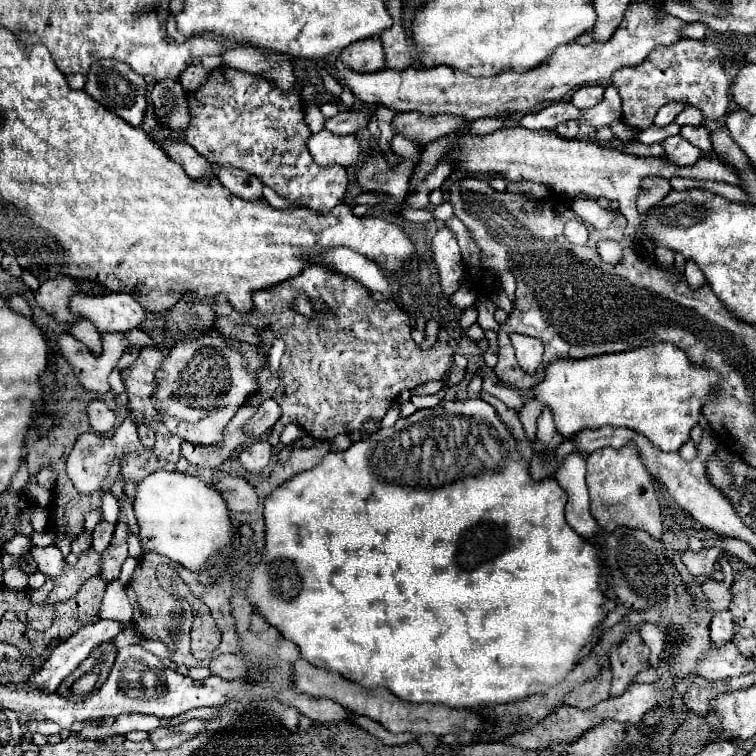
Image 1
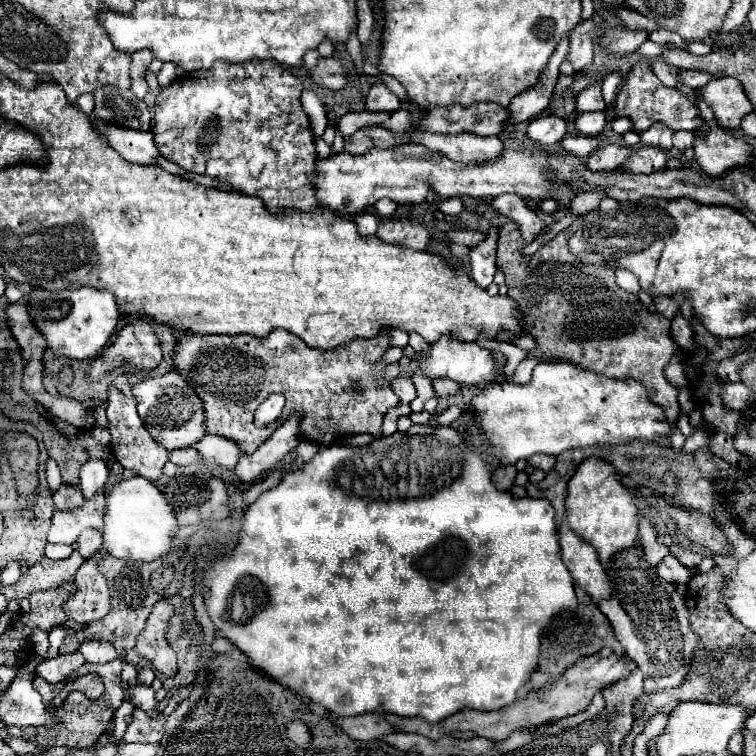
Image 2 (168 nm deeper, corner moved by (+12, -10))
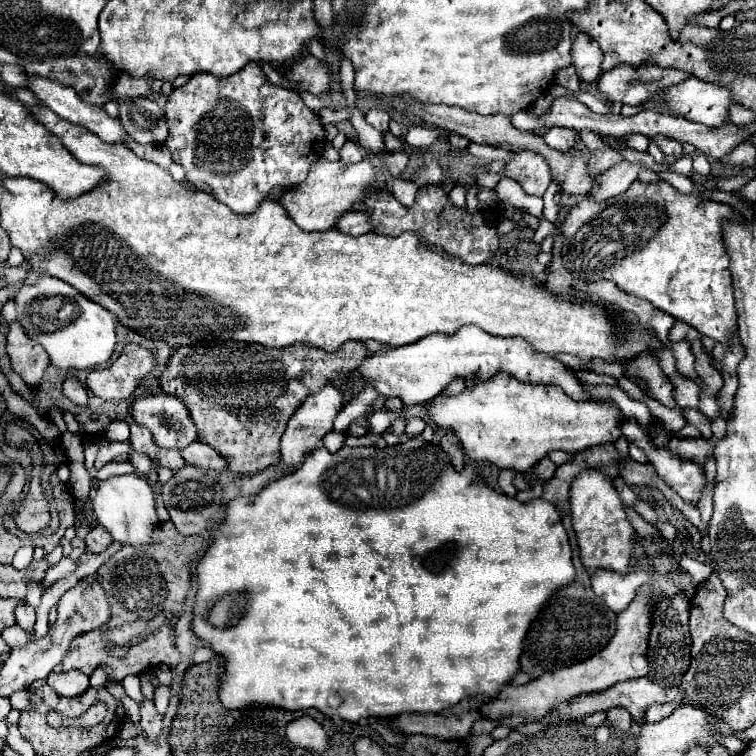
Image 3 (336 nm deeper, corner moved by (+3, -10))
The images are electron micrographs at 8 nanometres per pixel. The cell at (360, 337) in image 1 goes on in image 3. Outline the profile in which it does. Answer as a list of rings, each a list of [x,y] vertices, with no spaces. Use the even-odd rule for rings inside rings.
[[[199,340],[173,352],[165,370],[159,374],[159,388],[163,394],[185,400],[189,416],[193,416],[193,422],[197,424],[199,440],[215,448],[235,474],[255,474],[271,464],[277,464],[279,438],[283,436],[289,416],[301,406],[305,396],[317,392],[329,380],[341,386],[349,372],[355,370],[365,356],[367,348],[361,342],[347,342],[337,352],[325,352],[307,344],[293,344],[277,350],[235,340]],[[271,412],[279,412],[279,420],[271,420]]]

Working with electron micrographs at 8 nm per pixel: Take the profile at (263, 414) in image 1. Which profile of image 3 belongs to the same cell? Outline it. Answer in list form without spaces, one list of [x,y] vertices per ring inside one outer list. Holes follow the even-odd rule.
[[[193,442],[189,444],[185,450],[179,452],[181,458],[187,462],[187,464],[193,464],[193,466],[199,466],[199,468],[213,468],[213,470],[221,470],[227,466],[225,458],[221,458],[211,446],[203,444],[203,442]]]

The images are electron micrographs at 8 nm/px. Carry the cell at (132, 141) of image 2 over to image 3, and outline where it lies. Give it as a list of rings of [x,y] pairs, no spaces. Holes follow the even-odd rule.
[[[31,76],[27,88],[31,88],[35,92],[35,96],[39,100],[43,100],[43,104],[47,108],[51,108],[53,112],[57,112],[61,118],[91,130],[103,142],[113,144],[113,142],[125,142],[125,138],[129,138],[119,120],[111,118],[99,106],[85,104],[77,96],[77,92],[73,88],[69,88],[69,86],[61,86],[59,82],[49,80],[49,78]]]

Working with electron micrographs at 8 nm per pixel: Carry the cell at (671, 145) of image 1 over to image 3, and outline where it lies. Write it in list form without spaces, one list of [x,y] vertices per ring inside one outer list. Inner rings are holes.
[[[627,160],[611,166],[607,172],[597,176],[597,180],[601,180],[601,188],[597,188],[597,192],[593,192],[593,196],[589,198],[601,202],[625,192],[631,186],[631,182],[637,180],[637,170],[641,170],[641,166],[631,164]]]

